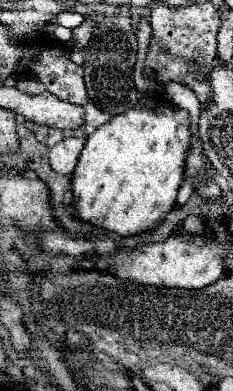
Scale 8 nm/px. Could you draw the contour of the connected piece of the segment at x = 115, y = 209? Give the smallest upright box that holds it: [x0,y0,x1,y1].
[72,100,190,236]

